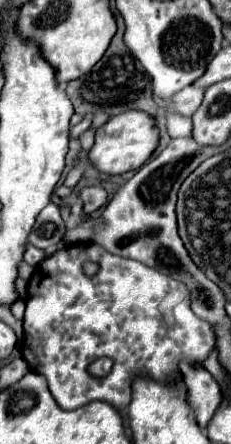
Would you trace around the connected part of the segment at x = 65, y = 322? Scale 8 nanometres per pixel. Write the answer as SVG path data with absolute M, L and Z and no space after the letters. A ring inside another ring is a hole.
M95 243L67 245L63 251L37 265L29 279L25 303L25 337L21 343L21 355L31 371L37 371L47 379L49 391L61 409L77 409L91 401L107 401L125 413L131 401L131 379L135 373L155 377L159 381L169 381L171 375L179 375L181 361L203 363L215 345L213 327L193 315L189 307L189 291L185 291L181 283L139 261L111 255ZM85 261L95 261L99 265L95 277L87 277L83 273ZM99 357L113 357L115 361L113 371L107 377L93 377L87 371L87 367Z

